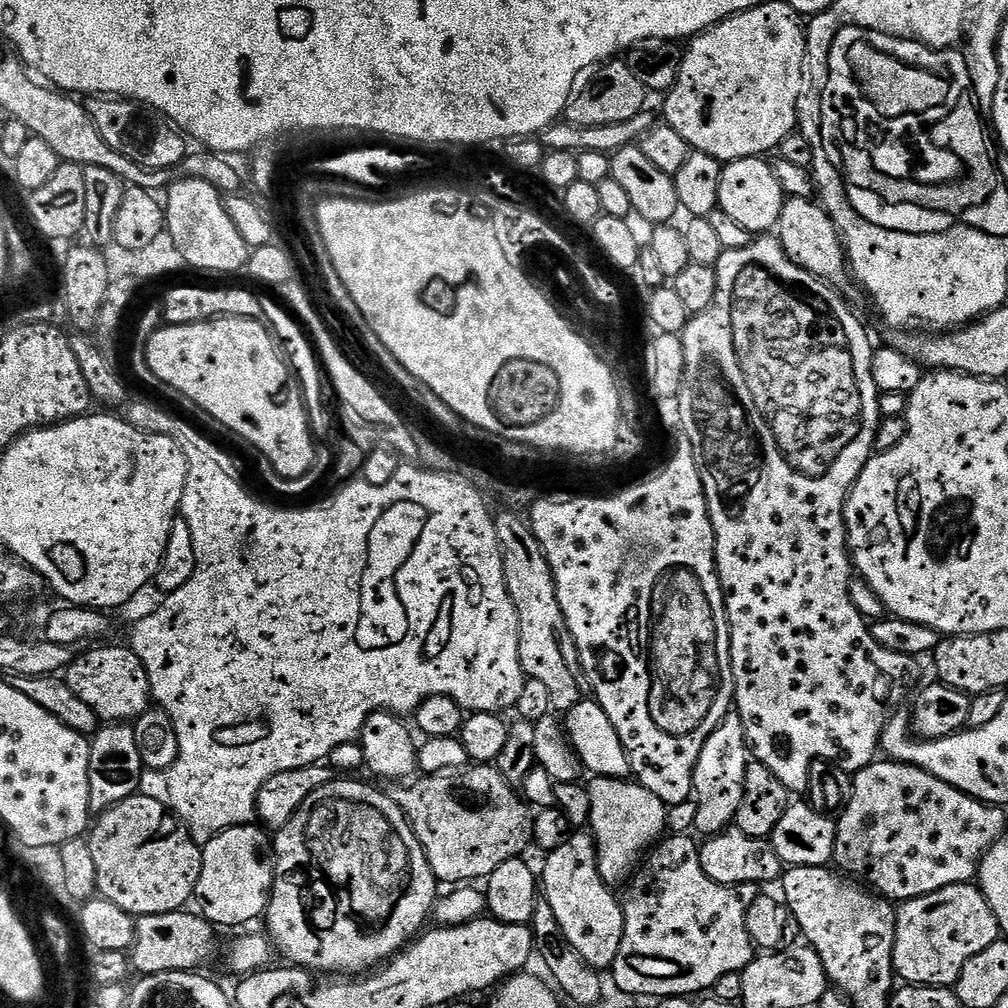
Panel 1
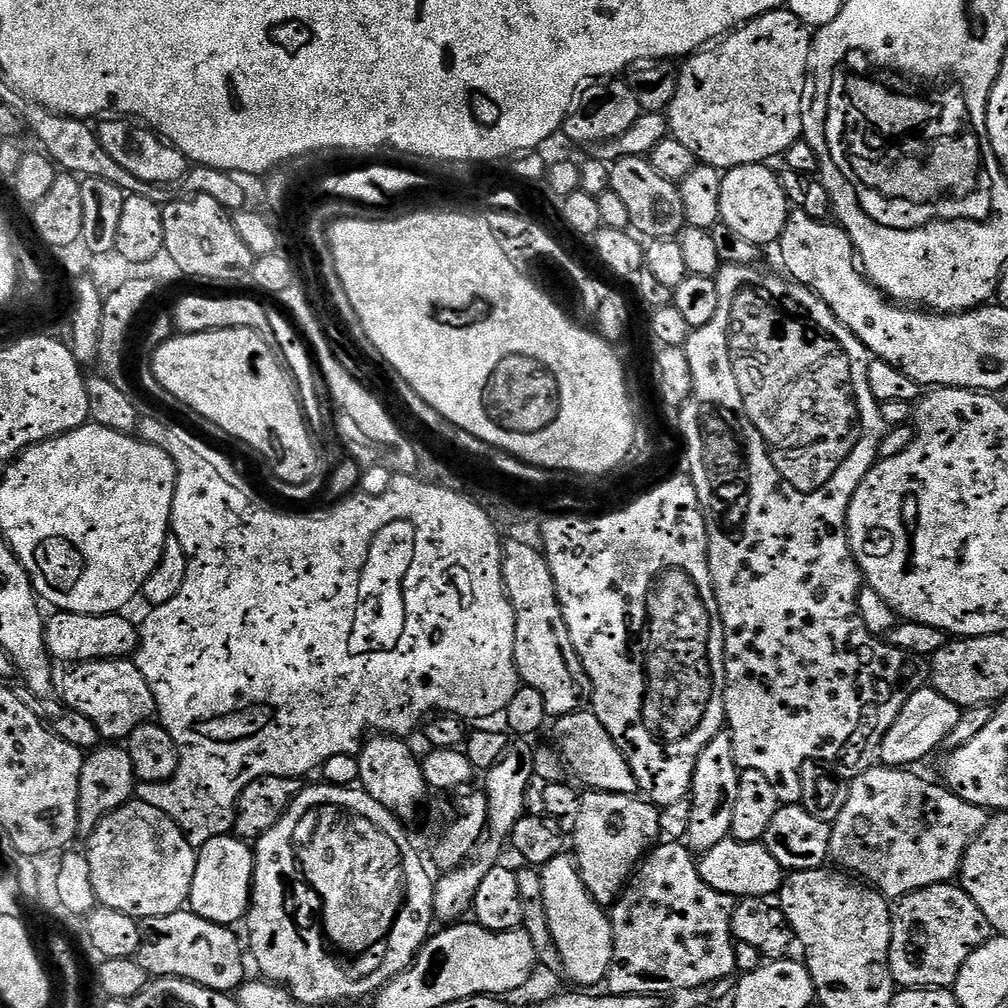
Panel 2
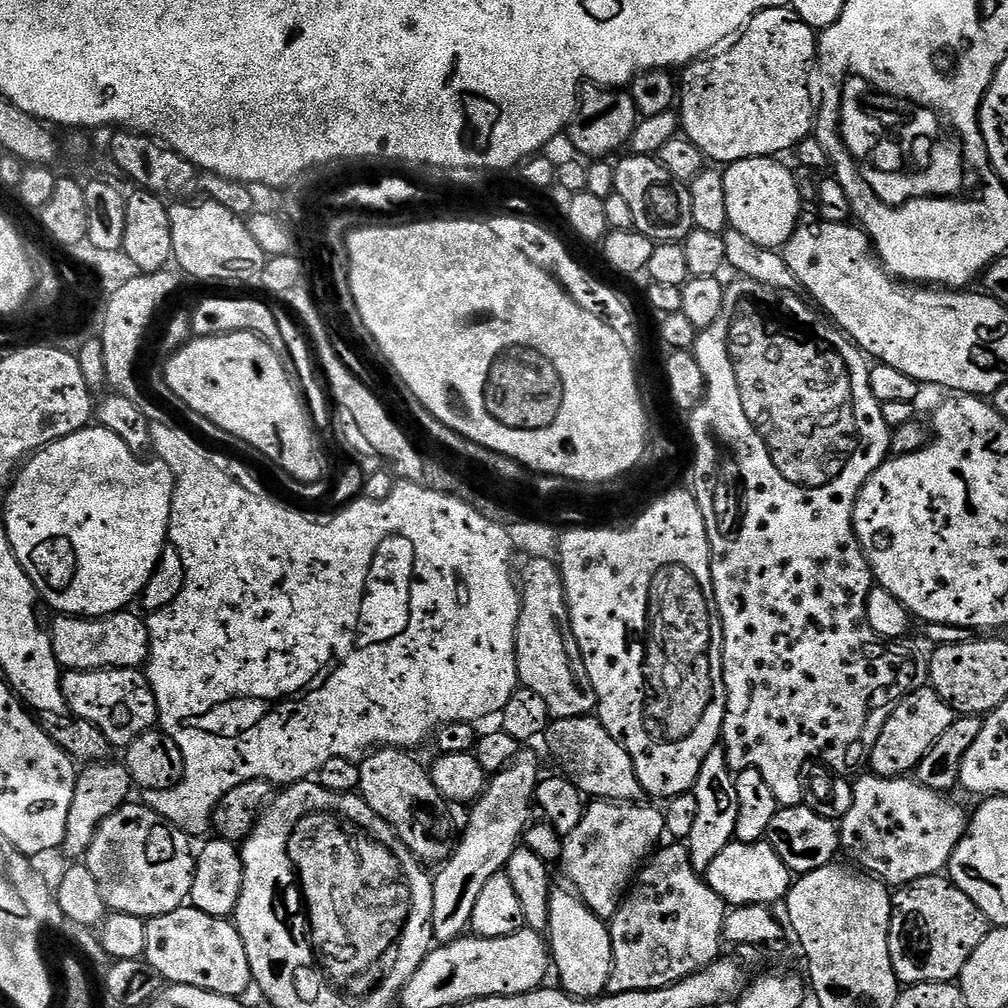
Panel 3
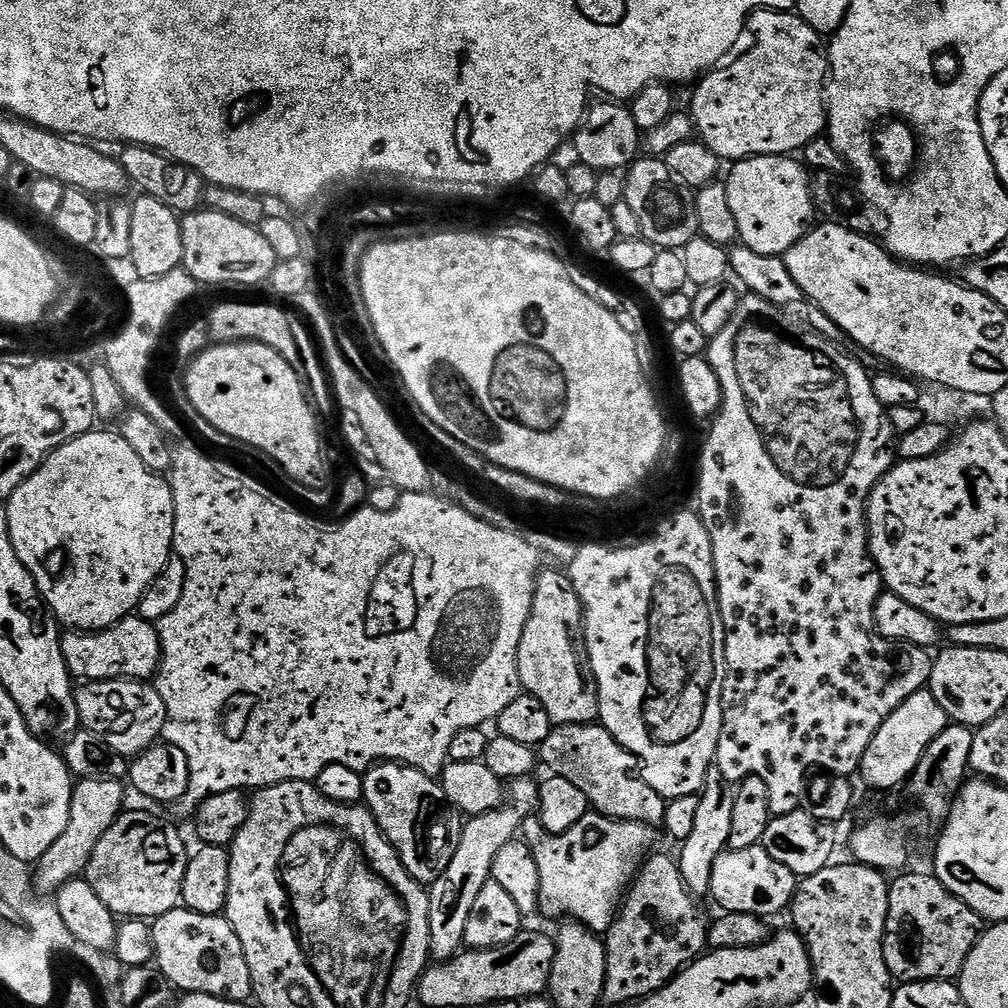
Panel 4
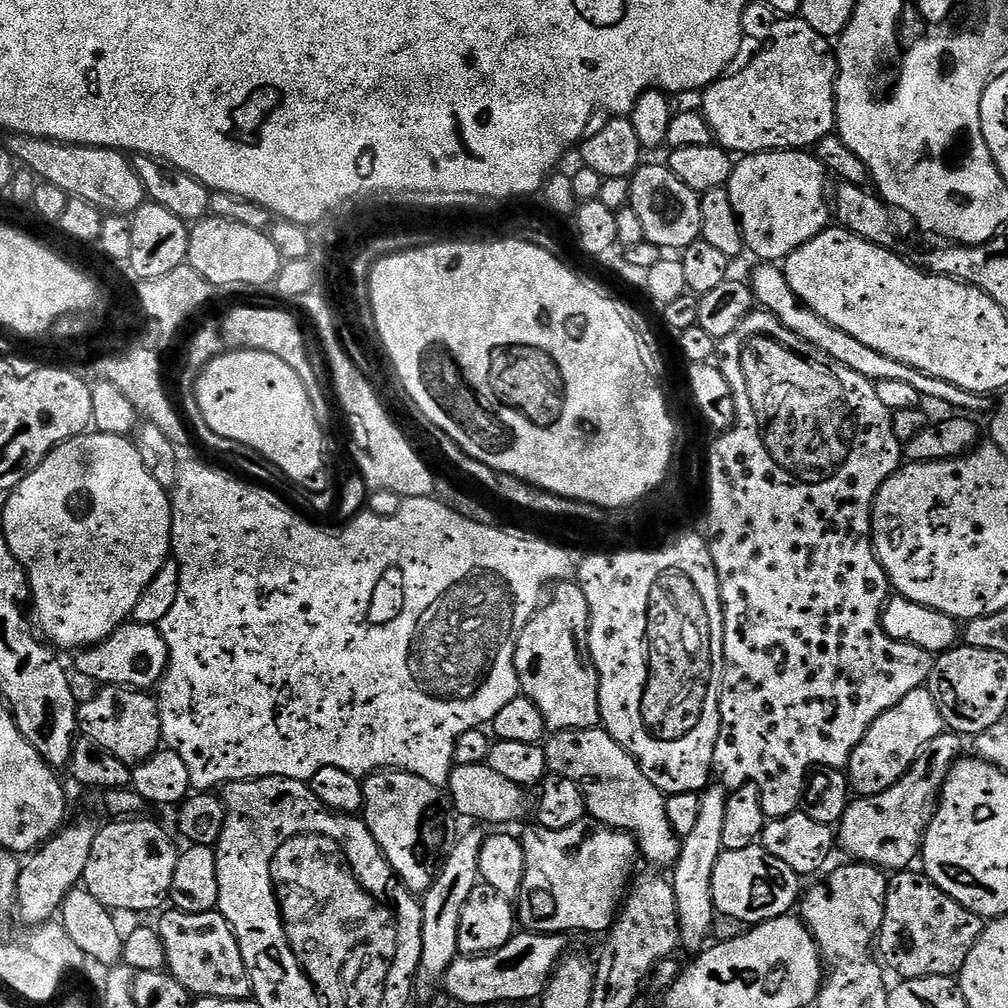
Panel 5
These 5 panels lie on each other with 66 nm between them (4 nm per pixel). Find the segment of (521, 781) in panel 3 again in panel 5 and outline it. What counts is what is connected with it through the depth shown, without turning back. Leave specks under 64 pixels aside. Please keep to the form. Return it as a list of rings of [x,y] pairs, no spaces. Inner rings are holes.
[[[468,832],[459,837],[452,845],[452,852],[444,868],[436,875],[436,880],[428,892],[423,893],[422,907],[422,958],[414,981],[414,996],[418,1001],[428,1000],[435,994],[436,988],[443,985],[444,976],[450,966],[460,956],[458,950],[458,922],[462,922],[462,906],[470,898],[470,890],[481,883],[480,851],[484,845],[485,833]]]

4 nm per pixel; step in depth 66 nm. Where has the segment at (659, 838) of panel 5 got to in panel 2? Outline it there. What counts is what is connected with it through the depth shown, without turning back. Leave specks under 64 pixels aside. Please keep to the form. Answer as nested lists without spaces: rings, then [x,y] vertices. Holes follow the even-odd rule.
[[[590,710],[575,712],[569,716],[559,717],[556,724],[556,744],[564,755],[567,771],[572,771],[585,785],[585,789],[594,792],[617,792],[633,795],[637,791],[636,779],[614,738],[598,722],[598,718]]]

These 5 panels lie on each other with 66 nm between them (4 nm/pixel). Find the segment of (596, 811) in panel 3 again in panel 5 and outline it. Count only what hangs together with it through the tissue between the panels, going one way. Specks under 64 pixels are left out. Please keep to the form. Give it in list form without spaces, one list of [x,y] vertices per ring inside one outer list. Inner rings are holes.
[[[585,818],[574,822],[574,826],[566,826],[566,830],[533,826],[522,836],[522,843],[526,870],[518,893],[519,923],[530,932],[607,933],[616,923],[630,881],[637,871],[635,836],[600,820]]]

